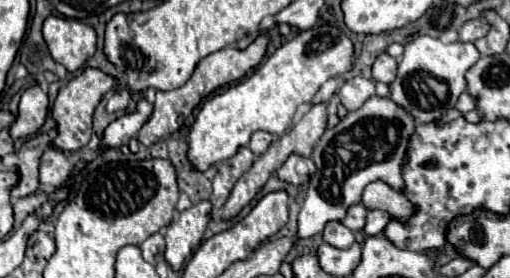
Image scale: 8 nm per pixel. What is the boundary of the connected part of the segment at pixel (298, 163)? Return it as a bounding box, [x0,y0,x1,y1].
[277,155,315,185]

